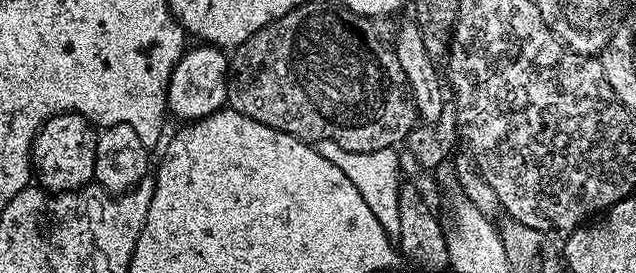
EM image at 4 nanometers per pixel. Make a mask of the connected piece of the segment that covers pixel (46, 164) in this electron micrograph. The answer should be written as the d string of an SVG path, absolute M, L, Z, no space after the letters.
M60 113L36 133L32 144L32 168L41 186L49 193L73 193L95 178L97 130L81 113Z

